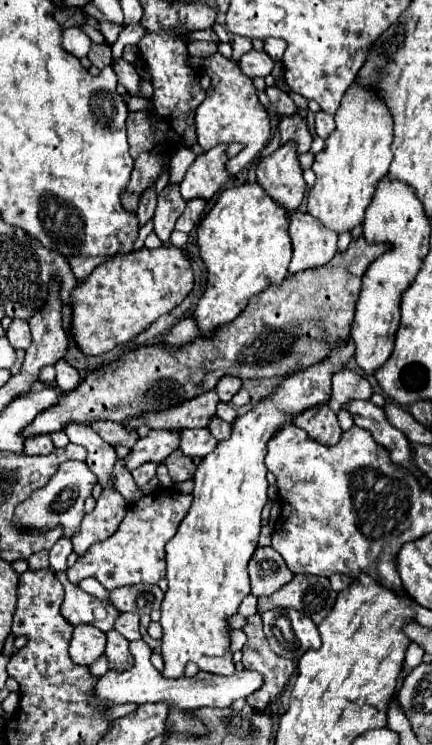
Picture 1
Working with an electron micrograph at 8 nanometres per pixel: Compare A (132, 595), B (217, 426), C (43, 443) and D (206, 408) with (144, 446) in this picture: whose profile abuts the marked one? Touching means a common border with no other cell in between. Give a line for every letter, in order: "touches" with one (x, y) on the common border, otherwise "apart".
A: apart
B: apart
C: apart
D: touches (166, 428)

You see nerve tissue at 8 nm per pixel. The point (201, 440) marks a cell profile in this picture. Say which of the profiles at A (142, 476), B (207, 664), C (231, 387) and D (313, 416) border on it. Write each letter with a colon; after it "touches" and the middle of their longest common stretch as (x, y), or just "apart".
A: apart
B: touches (212, 451)
C: apart
D: apart

